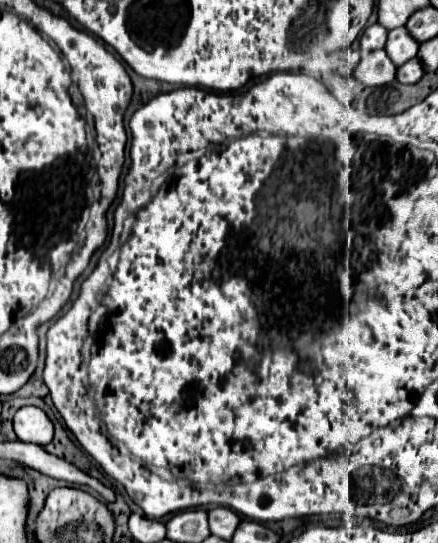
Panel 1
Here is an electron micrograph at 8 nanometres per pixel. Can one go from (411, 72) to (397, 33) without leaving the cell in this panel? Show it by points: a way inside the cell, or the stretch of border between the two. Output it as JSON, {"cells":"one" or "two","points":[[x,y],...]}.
{"cells":"two","points":[[397,67],[404,64],[404,62],[408,62],[408,60],[417,57]]}

